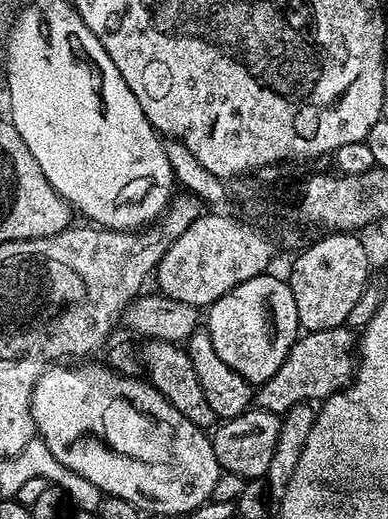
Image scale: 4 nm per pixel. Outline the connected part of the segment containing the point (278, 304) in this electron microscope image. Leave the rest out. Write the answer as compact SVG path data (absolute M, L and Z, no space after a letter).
M264 275L254 277L217 299L205 313L205 328L209 339L213 339L213 348L226 366L231 367L237 375L244 377L252 387L258 387L273 379L278 368L285 363L290 349L301 336L297 319L297 303L293 303L293 291L286 280Z

